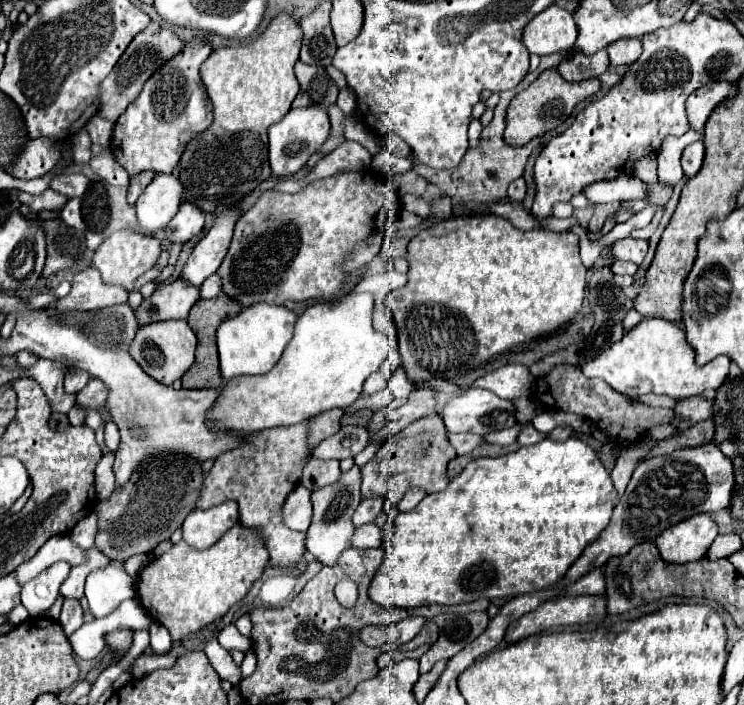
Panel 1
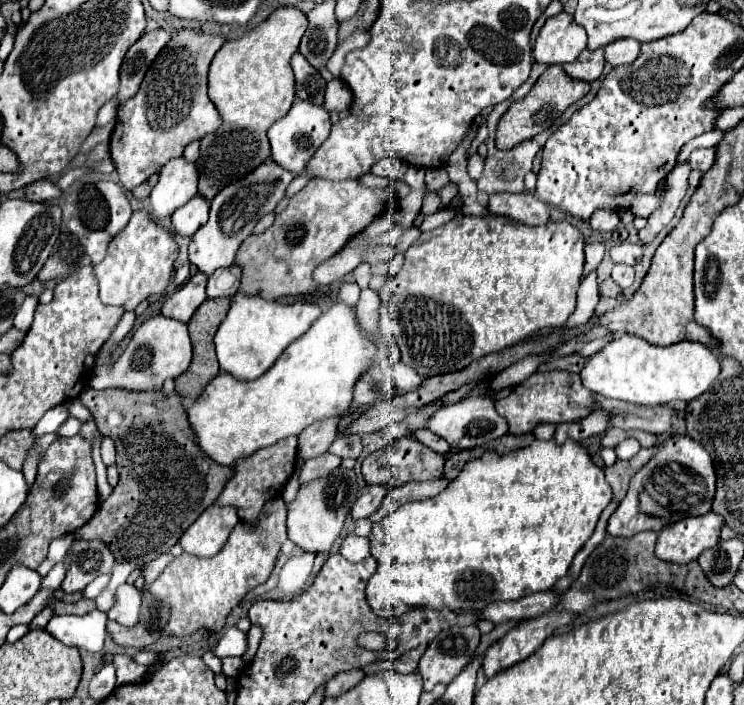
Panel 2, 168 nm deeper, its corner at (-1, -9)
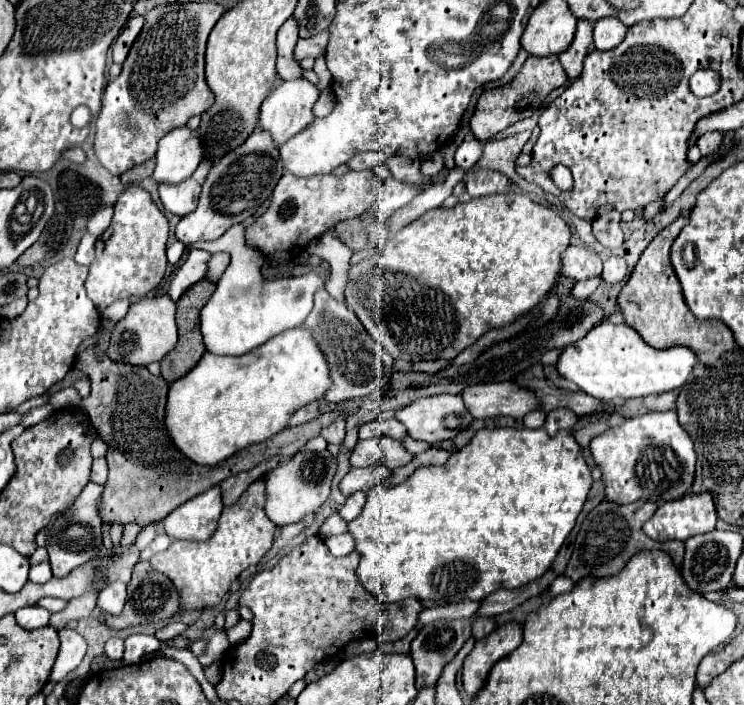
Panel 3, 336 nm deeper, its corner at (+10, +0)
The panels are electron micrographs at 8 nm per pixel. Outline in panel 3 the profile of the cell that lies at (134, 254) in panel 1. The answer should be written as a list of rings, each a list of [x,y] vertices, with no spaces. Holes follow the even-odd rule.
[[[130,185],[124,189],[114,205],[114,217],[110,227],[100,235],[96,243],[96,261],[90,265],[86,279],[86,291],[98,311],[104,311],[110,303],[128,297],[144,297],[150,293],[166,273],[166,239],[168,219],[152,201],[150,193],[142,187]]]

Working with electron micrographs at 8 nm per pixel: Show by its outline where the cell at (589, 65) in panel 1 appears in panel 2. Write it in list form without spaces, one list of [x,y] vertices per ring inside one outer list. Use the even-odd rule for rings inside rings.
[[[603,48],[595,50],[595,52],[589,52],[589,50],[583,50],[583,54],[563,66],[563,70],[575,78],[575,80],[583,80],[583,82],[595,82],[601,74],[603,74],[603,68],[605,68],[605,58],[603,58]]]

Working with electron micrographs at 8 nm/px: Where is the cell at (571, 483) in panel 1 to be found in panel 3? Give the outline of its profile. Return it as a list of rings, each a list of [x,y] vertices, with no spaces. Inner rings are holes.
[[[484,427],[472,437],[472,441],[466,447],[452,453],[444,465],[418,467],[404,483],[392,485],[392,487],[386,487],[384,483],[380,483],[368,493],[362,513],[352,523],[348,523],[348,533],[354,537],[354,543],[356,543],[354,549],[360,553],[360,565],[356,569],[356,575],[358,575],[360,583],[382,603],[394,603],[400,599],[416,597],[420,601],[430,601],[430,603],[436,601],[438,605],[446,605],[452,601],[466,601],[466,599],[480,601],[498,589],[518,589],[520,585],[530,583],[548,571],[558,549],[562,547],[564,539],[572,531],[576,517],[580,515],[582,505],[588,497],[590,487],[592,487],[590,469],[582,457],[582,449],[576,439],[572,437],[572,433],[560,431],[554,437],[550,437],[544,429]]]

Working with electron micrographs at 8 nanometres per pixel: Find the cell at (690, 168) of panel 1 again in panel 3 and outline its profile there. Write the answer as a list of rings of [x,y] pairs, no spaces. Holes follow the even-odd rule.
[[[710,131],[710,133],[704,133],[702,137],[698,137],[696,145],[700,147],[702,157],[708,157],[708,155],[716,153],[722,145],[722,139],[724,139],[724,133],[716,133],[716,131]]]

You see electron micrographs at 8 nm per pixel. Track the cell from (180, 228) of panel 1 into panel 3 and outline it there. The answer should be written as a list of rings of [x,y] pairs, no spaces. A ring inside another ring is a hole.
[[[206,157],[206,159],[200,161],[200,165],[192,173],[192,177],[188,177],[180,185],[158,185],[164,209],[168,213],[174,213],[174,215],[180,215],[180,217],[194,211],[196,205],[198,205],[202,183],[206,181],[210,167],[212,167],[212,161],[208,161],[208,157]]]

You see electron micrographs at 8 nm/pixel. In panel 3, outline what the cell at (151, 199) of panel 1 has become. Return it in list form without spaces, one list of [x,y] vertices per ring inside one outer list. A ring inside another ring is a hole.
[[[184,127],[168,131],[156,151],[156,183],[180,183],[188,179],[204,157],[204,145],[200,145],[198,131]]]

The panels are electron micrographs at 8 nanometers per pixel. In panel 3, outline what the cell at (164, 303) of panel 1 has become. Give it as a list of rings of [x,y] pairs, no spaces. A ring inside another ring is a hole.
[[[194,249],[188,253],[184,265],[176,271],[172,283],[170,283],[170,289],[168,289],[168,295],[172,301],[178,301],[180,295],[192,287],[194,283],[202,281],[206,277],[206,271],[208,271],[208,261],[210,261],[212,253],[208,251],[202,251],[202,249]]]

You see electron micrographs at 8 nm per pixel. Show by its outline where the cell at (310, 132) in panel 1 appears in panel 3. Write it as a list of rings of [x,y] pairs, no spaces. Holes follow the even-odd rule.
[[[292,79],[292,81],[282,81],[272,93],[270,97],[266,97],[266,101],[260,107],[260,127],[272,133],[272,139],[276,143],[276,147],[280,147],[282,143],[286,143],[292,135],[300,133],[306,125],[310,125],[314,121],[312,115],[312,107],[318,99],[318,89],[316,85],[312,85],[306,79]]]

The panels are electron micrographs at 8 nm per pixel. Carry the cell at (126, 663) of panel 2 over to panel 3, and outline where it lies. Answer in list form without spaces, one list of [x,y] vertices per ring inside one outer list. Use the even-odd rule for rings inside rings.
[[[118,637],[108,639],[108,641],[106,641],[106,649],[104,649],[104,653],[108,655],[108,659],[112,659],[112,661],[120,661],[120,659],[122,659],[122,653],[124,653],[124,641],[118,639]]]

